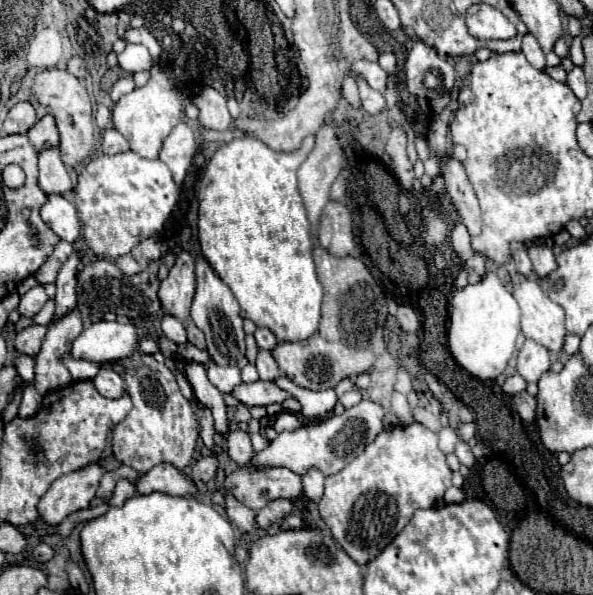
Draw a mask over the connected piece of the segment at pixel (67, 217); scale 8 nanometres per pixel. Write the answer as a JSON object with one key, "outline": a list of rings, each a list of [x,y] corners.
{"outline":[[[51,194],[47,204],[41,208],[41,218],[53,228],[53,232],[67,242],[75,242],[81,236],[81,222],[77,218],[75,204],[65,196]]]}

